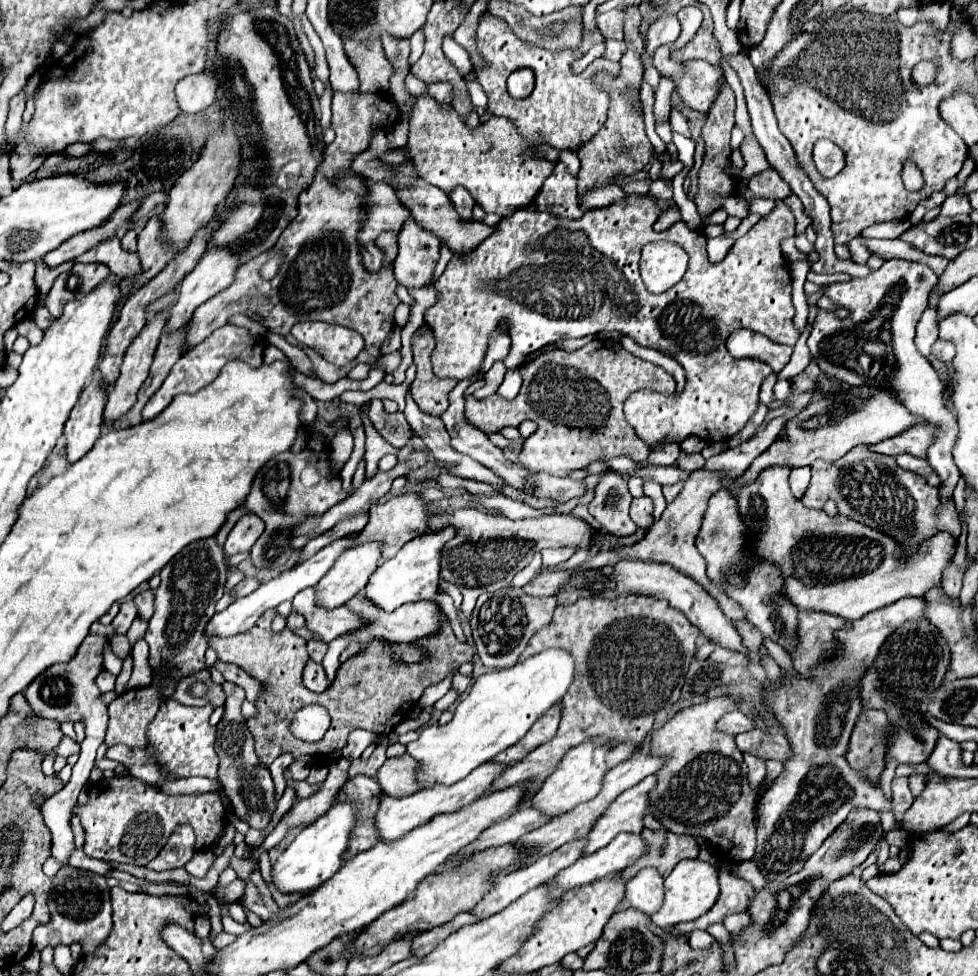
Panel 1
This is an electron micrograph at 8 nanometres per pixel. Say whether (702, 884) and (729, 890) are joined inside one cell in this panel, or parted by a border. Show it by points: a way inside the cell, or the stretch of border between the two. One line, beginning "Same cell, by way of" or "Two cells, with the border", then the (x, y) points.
Two cells, with the border (673, 928), (678, 924), (697, 920), (706, 912), (709, 912), (710, 908), (714, 907), (720, 895), (719, 873)

